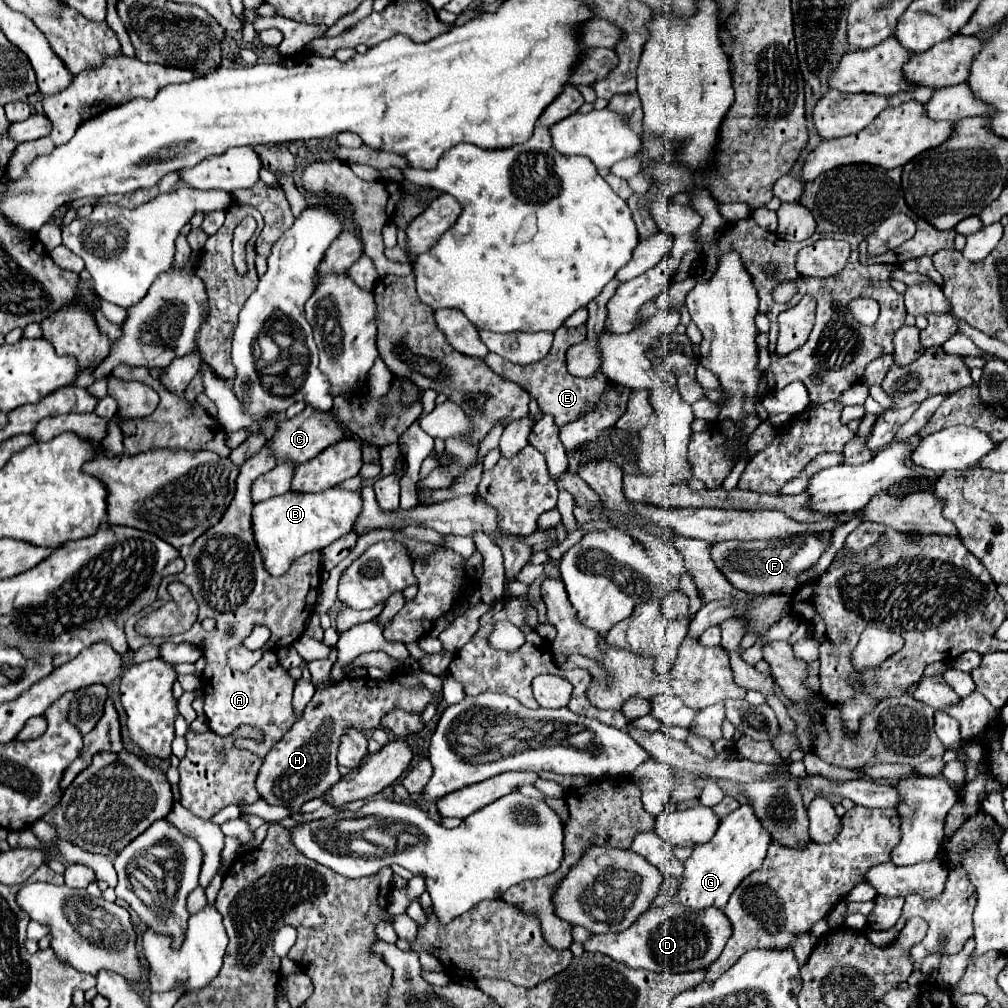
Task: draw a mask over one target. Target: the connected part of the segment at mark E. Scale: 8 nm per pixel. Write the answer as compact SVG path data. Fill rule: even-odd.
M578 326L578 328L558 328L556 334L554 334L554 344L548 352L548 356L544 360L538 360L538 362L532 362L532 364L526 364L526 366L520 366L520 364L512 364L496 354L488 354L484 358L484 362L498 374L502 376L504 380L512 380L512 382L518 382L524 390L528 390L530 396L536 398L538 406L542 412L546 414L552 414L554 420L556 420L556 426L562 428L578 418L584 418L586 414L594 412L598 408L598 404L602 402L602 396L606 394L608 386L612 386L614 382L608 380L602 372L598 372L592 378L578 378L578 376L572 376L568 374L566 370L566 352L572 344L578 344L586 338L586 326Z

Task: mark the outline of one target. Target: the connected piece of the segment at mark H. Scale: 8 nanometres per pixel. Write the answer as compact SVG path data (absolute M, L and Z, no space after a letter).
M344 678L332 682L326 688L318 688L308 706L304 708L302 718L284 734L284 738L272 746L272 752L262 762L262 768L256 778L256 788L260 798L268 804L300 808L304 802L314 798L324 798L328 790L340 780L336 768L336 752L340 736L346 728L372 730L380 726L380 718L394 708L422 712L432 702L432 692L426 688L408 690L390 680L370 680L370 678Z

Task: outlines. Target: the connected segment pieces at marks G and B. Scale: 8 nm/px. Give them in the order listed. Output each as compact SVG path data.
M750 804L738 806L720 822L714 838L706 844L696 846L692 856L684 862L684 880L676 896L676 902L692 910L708 906L724 908L736 886L762 866L770 844L772 834L760 824L754 808Z
M340 486L336 488L328 488L324 492L312 494L312 492L286 492L284 496L272 496L272 500L264 500L260 504L254 506L252 512L252 530L256 536L256 544L264 556L264 566L272 576L280 576L288 570L288 566L292 564L294 558L304 556L306 552L314 552L314 550L324 550L326 546L330 546L334 540L342 538L344 534L352 532L354 524L356 524L356 516L360 514L362 508L362 496L360 492L352 492L352 490L344 490Z

